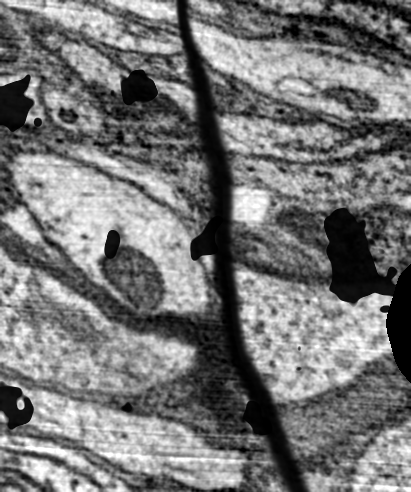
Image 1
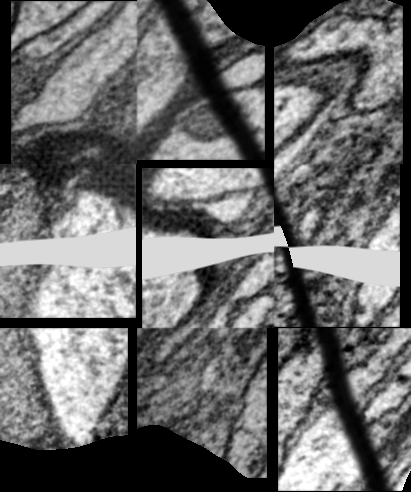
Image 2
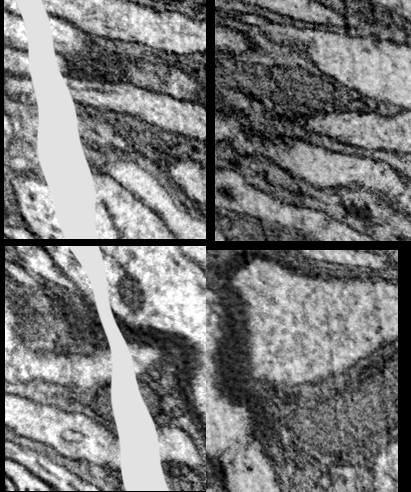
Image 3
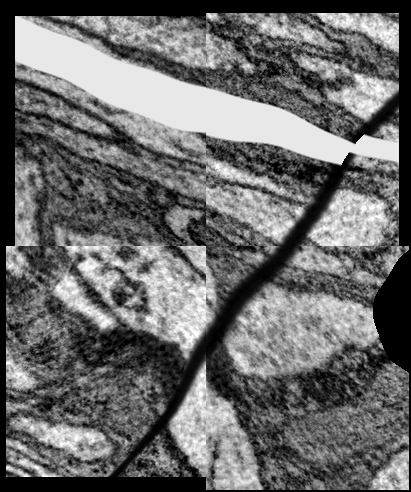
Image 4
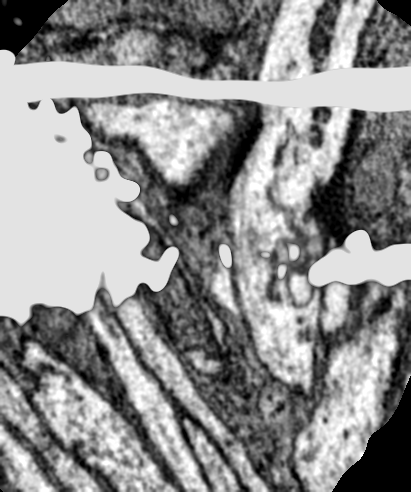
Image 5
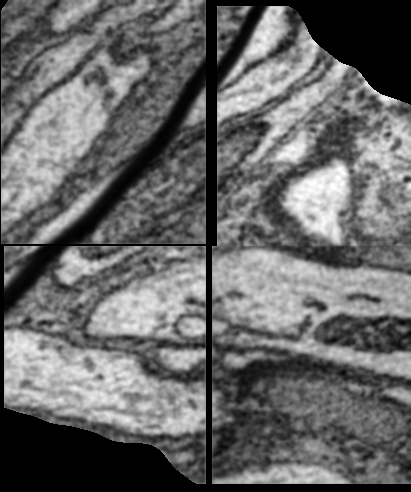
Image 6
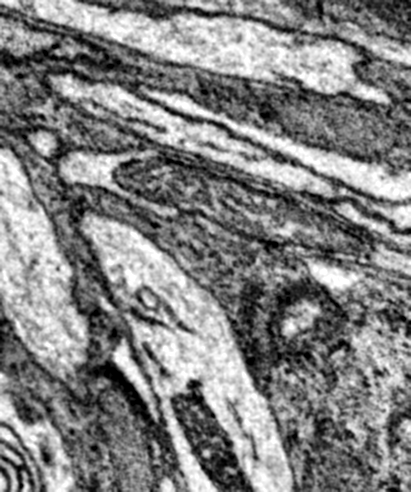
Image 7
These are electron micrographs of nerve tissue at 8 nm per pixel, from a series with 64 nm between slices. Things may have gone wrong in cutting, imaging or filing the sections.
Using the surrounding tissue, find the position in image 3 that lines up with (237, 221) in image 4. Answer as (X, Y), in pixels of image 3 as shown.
(263, 167)

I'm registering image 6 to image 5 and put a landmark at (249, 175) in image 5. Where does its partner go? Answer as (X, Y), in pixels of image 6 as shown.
(285, 268)

